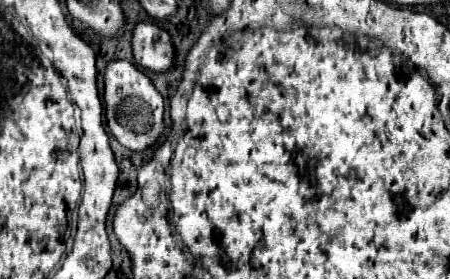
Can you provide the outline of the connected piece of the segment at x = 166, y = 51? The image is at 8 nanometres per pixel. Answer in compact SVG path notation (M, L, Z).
M152 21L138 23L134 27L134 61L148 71L164 73L176 67L176 49L172 35Z

